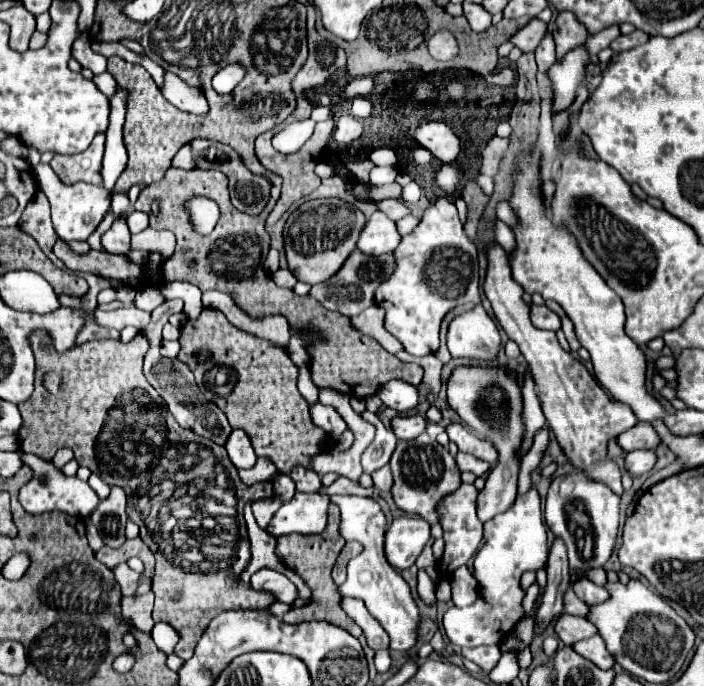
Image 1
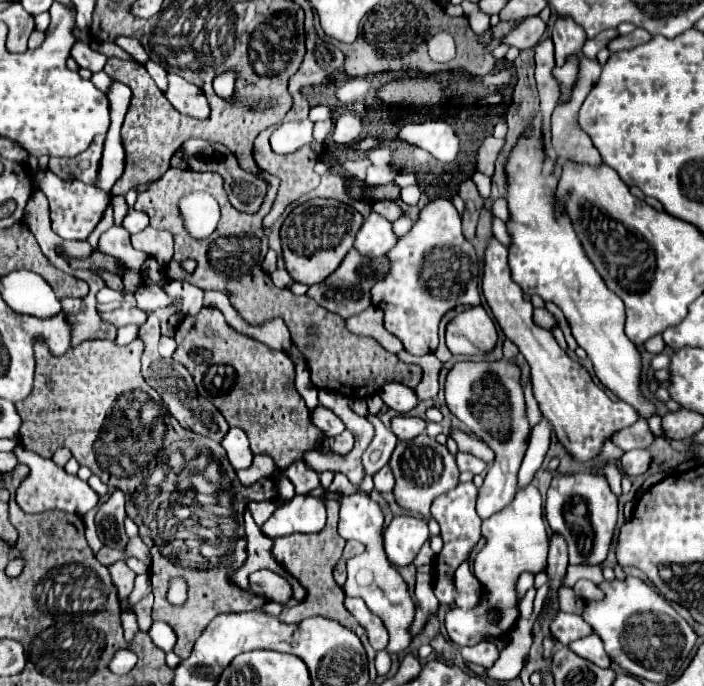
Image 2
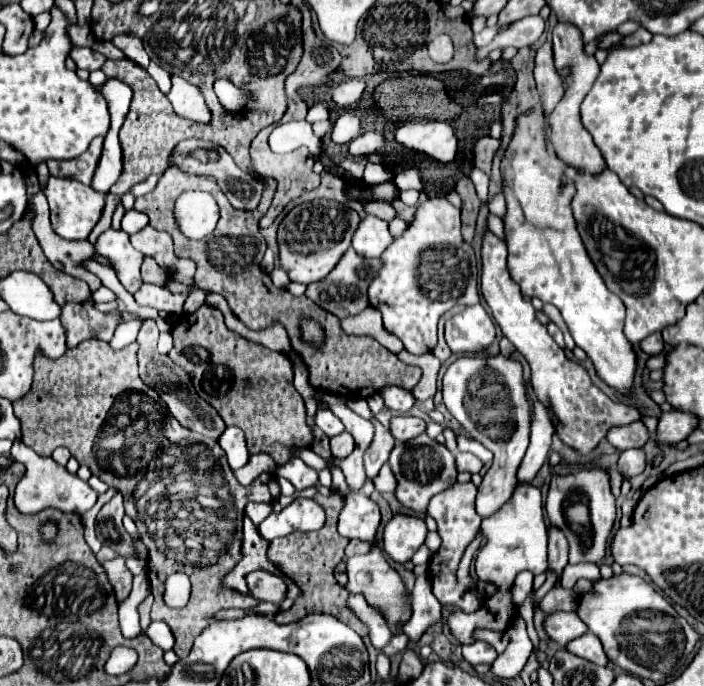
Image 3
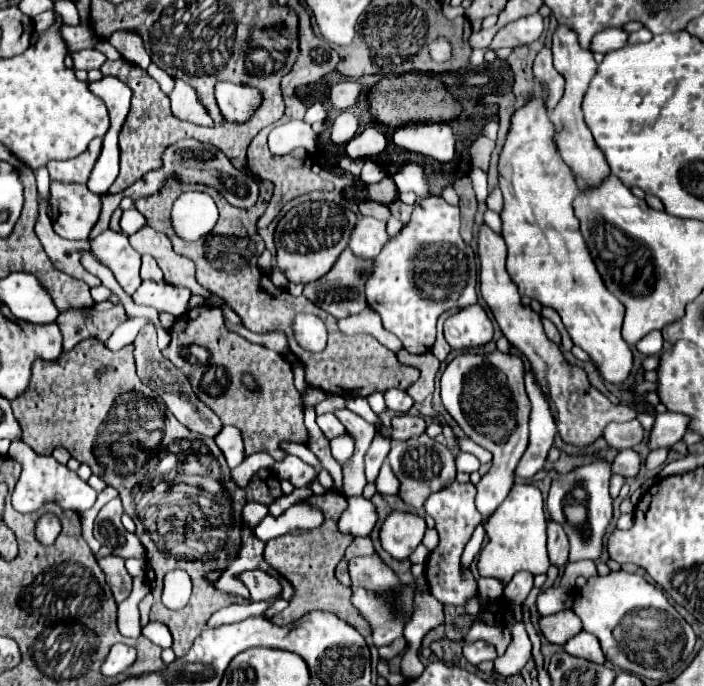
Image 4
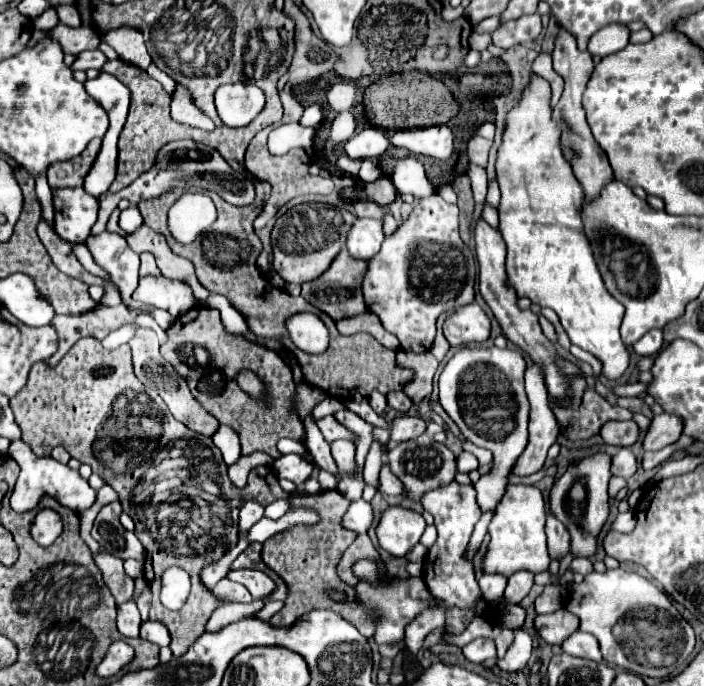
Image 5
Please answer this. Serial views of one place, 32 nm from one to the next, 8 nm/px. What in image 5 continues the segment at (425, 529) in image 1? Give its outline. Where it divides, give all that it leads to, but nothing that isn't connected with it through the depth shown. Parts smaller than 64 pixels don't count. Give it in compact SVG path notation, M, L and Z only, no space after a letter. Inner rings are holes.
M394 506L382 514L376 534L378 534L380 546L388 554L396 558L404 558L420 542L424 528L426 528L426 522L420 514Z

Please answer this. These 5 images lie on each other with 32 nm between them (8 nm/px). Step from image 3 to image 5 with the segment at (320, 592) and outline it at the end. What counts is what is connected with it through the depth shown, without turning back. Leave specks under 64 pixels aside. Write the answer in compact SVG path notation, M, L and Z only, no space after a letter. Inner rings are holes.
M326 490L322 494L310 494L306 498L292 498L292 506L304 506L304 508L314 508L320 514L320 522L316 526L294 526L292 530L286 530L282 534L272 536L270 540L264 542L262 548L262 560L274 570L278 572L280 578L286 580L288 588L290 588L290 596L286 602L286 616L284 622L278 622L274 626L290 626L292 622L296 622L296 618L300 618L302 614L322 608L322 610L334 610L338 612L344 620L348 620L352 626L356 626L360 632L364 632L366 636L370 636L374 632L374 624L372 620L366 616L364 610L360 610L354 602L354 590L350 586L346 586L338 574L336 574L336 566L344 554L344 550L354 542L356 534L350 530L344 530L340 520L344 516L344 512L348 510L348 500L336 492L336 490ZM328 592L344 592L344 600L334 600Z

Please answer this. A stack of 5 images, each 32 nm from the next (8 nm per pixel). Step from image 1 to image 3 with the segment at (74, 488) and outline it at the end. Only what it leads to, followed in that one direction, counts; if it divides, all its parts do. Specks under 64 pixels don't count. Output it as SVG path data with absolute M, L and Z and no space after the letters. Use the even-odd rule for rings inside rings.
M20 440L14 442L12 446L12 456L22 462L26 466L26 474L24 478L18 482L16 486L16 494L14 494L14 504L20 512L24 514L36 514L44 508L58 508L62 512L76 512L76 514L84 514L86 510L90 510L96 504L98 494L88 486L88 482L80 480L76 474L70 474L64 466L56 464L52 458L44 458L38 456L32 448L24 446Z

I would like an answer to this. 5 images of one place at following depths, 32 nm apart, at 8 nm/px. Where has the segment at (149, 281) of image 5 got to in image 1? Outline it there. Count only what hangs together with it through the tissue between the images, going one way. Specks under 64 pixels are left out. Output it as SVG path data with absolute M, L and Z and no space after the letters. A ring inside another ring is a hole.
M146 286L146 288L140 288L140 290L136 290L136 308L140 308L140 310L148 310L148 312L152 312L158 304L162 304L166 298L162 296L162 292L160 292L160 288L158 286Z

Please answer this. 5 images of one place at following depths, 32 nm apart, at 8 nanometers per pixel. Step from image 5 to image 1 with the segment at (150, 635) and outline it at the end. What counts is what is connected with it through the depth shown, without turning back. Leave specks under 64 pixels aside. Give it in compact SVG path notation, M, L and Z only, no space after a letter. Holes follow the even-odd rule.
M158 622L158 624L154 626L154 630L152 630L152 638L154 638L156 646L158 646L164 654L172 654L176 642L180 640L178 632L176 632L170 624L166 624L166 622Z

